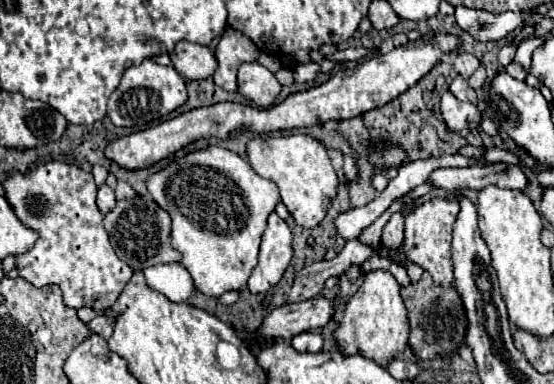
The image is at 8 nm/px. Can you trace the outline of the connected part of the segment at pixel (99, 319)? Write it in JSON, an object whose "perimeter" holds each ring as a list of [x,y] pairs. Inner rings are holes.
{"perimeter":[[[99,313],[93,321],[89,321],[87,327],[89,327],[93,333],[101,335],[103,339],[109,339],[111,333],[113,333],[113,323],[111,323],[111,319],[107,319],[103,313]]]}

